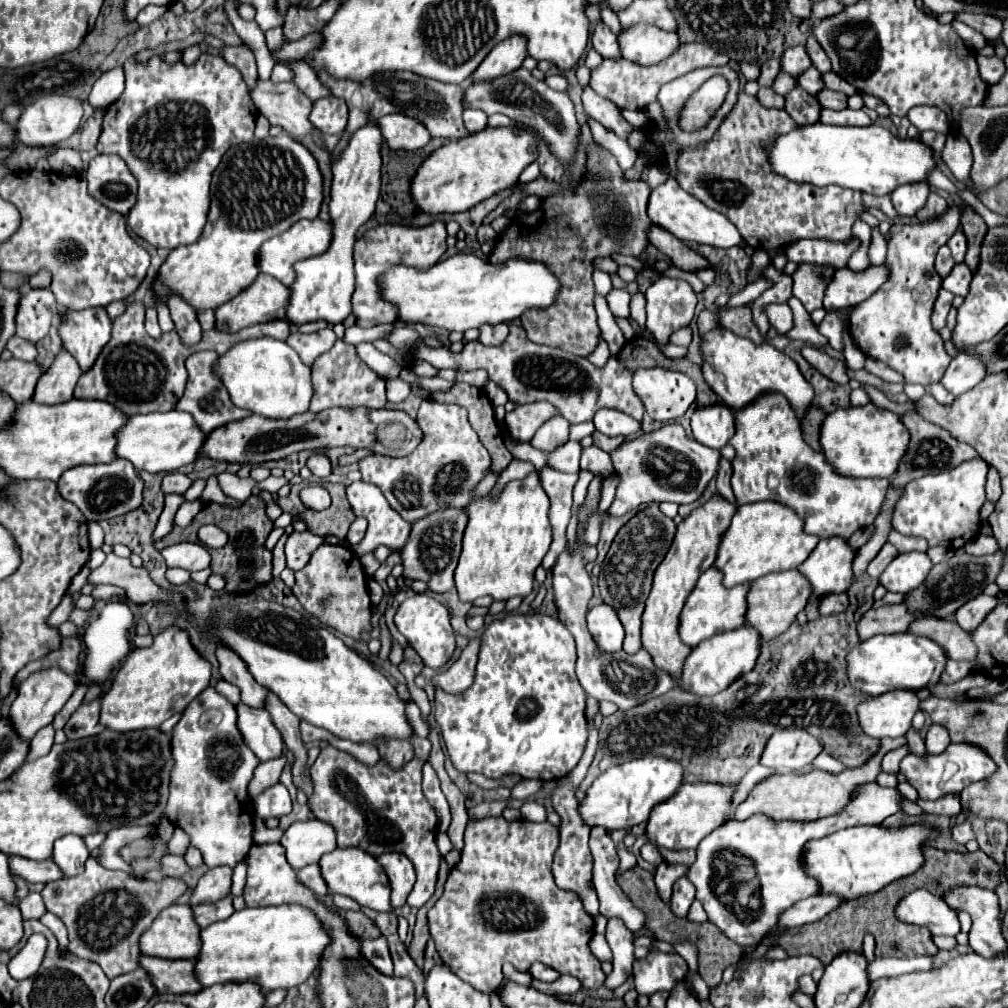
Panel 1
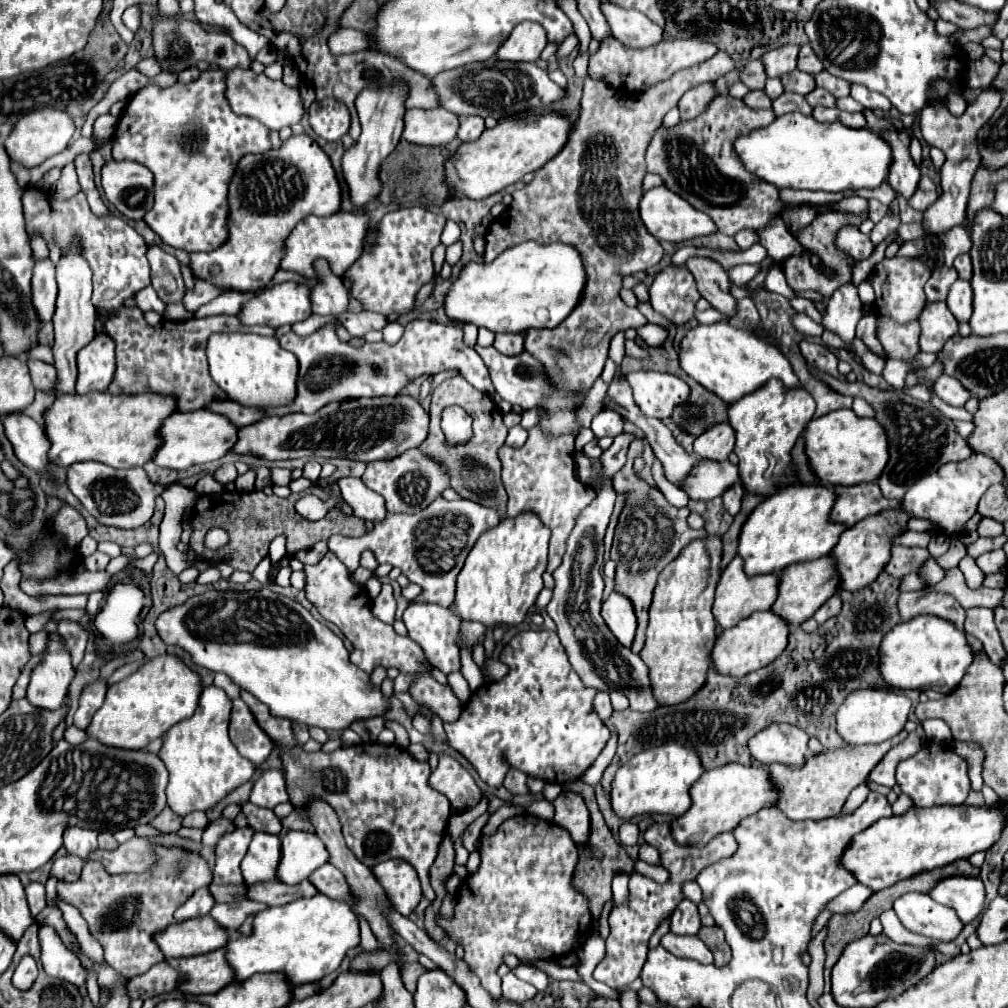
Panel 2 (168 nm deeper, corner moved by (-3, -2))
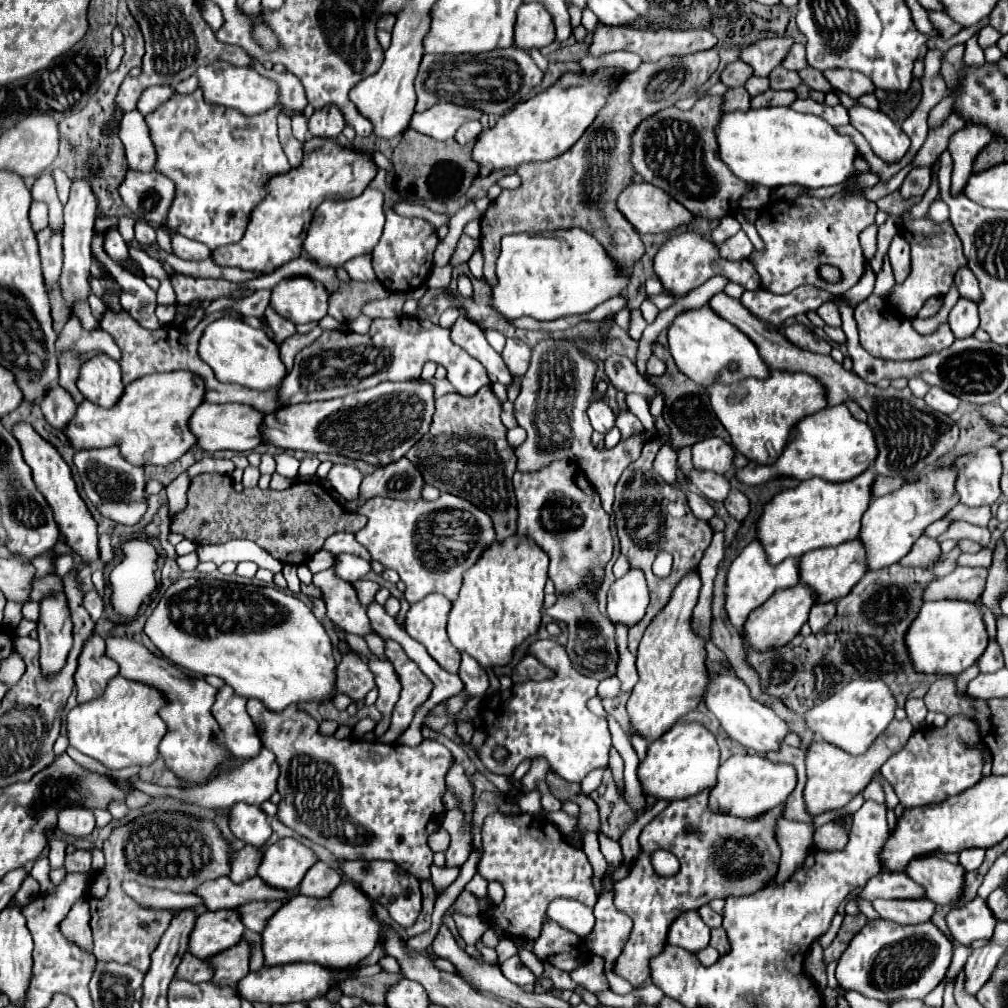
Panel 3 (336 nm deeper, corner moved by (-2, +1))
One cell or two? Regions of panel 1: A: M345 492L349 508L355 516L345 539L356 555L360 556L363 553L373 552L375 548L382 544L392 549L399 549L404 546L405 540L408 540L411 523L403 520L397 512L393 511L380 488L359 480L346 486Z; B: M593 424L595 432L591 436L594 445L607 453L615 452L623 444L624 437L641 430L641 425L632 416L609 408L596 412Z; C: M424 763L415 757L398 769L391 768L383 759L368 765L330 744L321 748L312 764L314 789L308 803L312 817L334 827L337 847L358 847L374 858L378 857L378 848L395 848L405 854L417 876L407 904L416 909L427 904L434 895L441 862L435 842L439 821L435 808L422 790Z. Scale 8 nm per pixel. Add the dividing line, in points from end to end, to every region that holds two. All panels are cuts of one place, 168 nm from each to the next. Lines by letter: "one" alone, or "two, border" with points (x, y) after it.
A: two, border (355, 517), (358, 515), (362, 516), (367, 521), (367, 528), (362, 539), (352, 548)
B: two, border (595, 431), (605, 435), (620, 435), (623, 437)
C: one

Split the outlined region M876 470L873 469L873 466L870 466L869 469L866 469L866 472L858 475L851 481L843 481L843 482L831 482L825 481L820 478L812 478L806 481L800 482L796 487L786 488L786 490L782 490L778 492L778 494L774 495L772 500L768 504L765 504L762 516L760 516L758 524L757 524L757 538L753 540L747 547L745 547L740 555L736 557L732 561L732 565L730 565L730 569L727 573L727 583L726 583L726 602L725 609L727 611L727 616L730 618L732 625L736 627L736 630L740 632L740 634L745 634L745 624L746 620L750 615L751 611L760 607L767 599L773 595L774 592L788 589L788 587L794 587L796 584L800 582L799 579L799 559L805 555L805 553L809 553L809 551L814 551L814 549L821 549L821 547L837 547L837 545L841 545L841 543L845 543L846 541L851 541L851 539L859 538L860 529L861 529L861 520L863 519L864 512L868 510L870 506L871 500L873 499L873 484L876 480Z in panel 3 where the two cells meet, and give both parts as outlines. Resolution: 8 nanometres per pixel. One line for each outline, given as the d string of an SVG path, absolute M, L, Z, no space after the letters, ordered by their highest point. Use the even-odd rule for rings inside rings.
M870 466L869 469L866 469L866 472L851 479L851 481L831 482L812 478L800 482L796 487L786 488L786 490L774 495L772 500L765 504L762 516L760 516L757 524L757 538L759 542L762 542L768 562L771 565L778 565L788 558L799 560L805 553L814 551L814 549L837 547L841 543L859 538L861 520L873 499L872 488L876 476L876 470L873 469L873 466Z
M756 538L741 551L731 564L727 573L725 609L732 625L744 635L746 620L751 611L765 603L774 592L794 587L800 582L799 560L788 558L778 565L771 565L768 562L766 551L763 550L762 542Z

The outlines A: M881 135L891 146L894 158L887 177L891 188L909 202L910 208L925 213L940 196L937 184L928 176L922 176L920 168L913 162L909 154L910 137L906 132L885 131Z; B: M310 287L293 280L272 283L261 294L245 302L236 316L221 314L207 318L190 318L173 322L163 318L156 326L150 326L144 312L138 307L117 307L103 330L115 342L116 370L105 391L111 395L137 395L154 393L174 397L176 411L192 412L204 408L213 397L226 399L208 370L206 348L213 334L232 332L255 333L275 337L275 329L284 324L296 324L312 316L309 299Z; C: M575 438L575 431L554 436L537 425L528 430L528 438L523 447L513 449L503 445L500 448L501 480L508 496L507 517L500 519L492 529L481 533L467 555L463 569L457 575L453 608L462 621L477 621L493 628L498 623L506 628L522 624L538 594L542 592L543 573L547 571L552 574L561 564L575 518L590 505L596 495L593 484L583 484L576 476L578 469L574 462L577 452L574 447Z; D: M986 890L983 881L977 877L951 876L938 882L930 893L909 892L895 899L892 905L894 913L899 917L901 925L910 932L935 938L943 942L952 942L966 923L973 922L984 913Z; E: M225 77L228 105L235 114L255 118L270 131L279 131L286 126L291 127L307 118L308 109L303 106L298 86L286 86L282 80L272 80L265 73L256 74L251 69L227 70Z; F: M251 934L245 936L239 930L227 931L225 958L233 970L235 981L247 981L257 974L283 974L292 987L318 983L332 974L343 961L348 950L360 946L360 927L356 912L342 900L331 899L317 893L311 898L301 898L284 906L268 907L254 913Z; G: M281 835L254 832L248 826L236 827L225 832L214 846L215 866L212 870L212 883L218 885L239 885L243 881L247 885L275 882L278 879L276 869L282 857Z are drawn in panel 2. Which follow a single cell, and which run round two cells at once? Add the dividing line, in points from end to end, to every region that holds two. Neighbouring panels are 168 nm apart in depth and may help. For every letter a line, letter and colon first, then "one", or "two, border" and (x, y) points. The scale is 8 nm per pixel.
A: two, border (922, 176), (915, 187), (914, 193), (907, 200)
B: two, border (236, 316), (244, 325), (269, 325), (274, 329)
C: two, border (507, 517), (515, 517), (520, 512), (532, 512), (547, 527), (549, 541), (546, 570)
D: two, border (929, 893), (928, 895), (931, 898), (950, 907), (965, 923)
E: one
F: one
G: two, border (254, 832), (239, 864), (244, 880)

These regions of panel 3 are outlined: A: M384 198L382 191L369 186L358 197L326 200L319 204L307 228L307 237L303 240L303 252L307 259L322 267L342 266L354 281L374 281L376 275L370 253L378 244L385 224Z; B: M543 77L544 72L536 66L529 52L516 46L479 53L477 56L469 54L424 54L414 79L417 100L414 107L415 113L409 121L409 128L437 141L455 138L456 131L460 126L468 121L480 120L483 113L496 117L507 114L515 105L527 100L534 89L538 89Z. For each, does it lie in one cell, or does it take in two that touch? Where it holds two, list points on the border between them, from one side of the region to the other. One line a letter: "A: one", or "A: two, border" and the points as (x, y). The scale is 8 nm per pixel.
A: two, border (369, 253), (352, 257), (340, 265)
B: two, border (415, 112), (422, 112), (440, 101), (473, 106), (483, 112)

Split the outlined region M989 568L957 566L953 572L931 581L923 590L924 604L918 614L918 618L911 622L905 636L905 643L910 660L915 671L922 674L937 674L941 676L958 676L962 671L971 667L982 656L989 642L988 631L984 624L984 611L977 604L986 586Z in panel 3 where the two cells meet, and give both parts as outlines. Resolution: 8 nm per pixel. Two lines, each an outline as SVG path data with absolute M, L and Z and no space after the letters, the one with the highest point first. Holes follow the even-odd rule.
M957 566L953 572L931 581L923 590L923 599L938 601L957 599L977 602L986 586L989 568Z
M957 599L926 601L918 618L911 622L905 643L915 671L922 674L958 676L982 656L989 642L984 611L977 602Z

